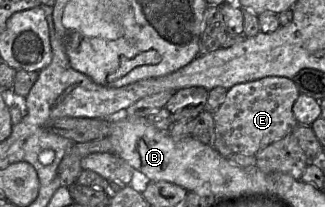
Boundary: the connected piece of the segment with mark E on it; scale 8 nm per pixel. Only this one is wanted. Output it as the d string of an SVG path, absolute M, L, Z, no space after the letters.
M280 76L264 77L240 83L228 89L225 101L213 113L212 147L223 157L234 154L255 156L268 145L292 133L298 122L293 105L300 92L292 79Z

